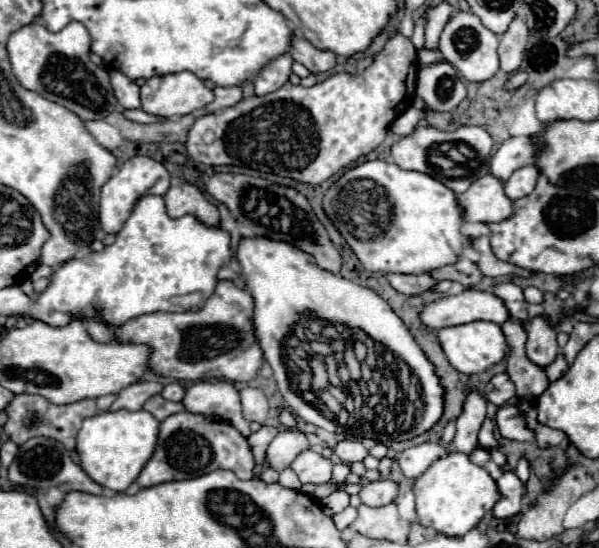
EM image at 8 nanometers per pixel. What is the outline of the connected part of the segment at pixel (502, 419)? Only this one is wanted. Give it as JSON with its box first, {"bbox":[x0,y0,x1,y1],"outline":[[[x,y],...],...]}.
{"bbox":[496,404,534,440],"outline":[[[516,404],[502,406],[496,416],[496,424],[500,428],[500,434],[510,440],[534,440],[534,430],[528,428],[526,418],[522,416],[520,408]]]}

